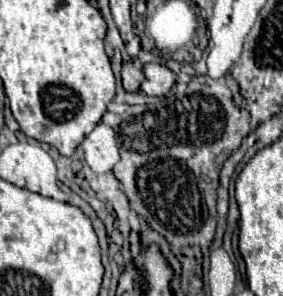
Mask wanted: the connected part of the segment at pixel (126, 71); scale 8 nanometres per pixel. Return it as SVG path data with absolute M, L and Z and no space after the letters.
M125 61L121 67L121 81L123 81L125 91L139 91L141 83L145 81L145 75L141 69L133 65L133 61Z

